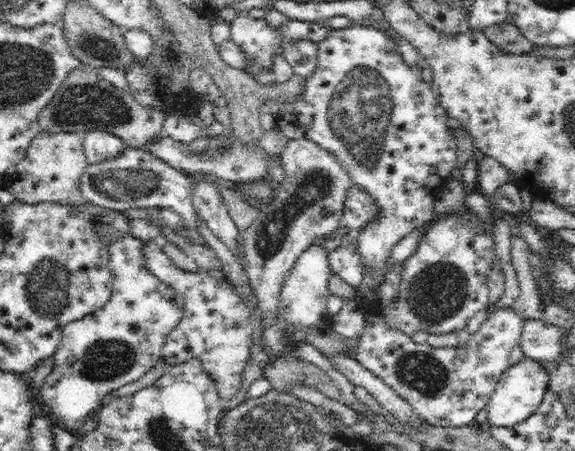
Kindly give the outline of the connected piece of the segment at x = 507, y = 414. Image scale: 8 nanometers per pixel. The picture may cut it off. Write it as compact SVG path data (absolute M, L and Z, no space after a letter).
M523 357L515 365L510 365L495 384L493 395L484 407L489 423L497 427L513 427L525 421L543 401L549 387L549 375L540 362L531 358Z

